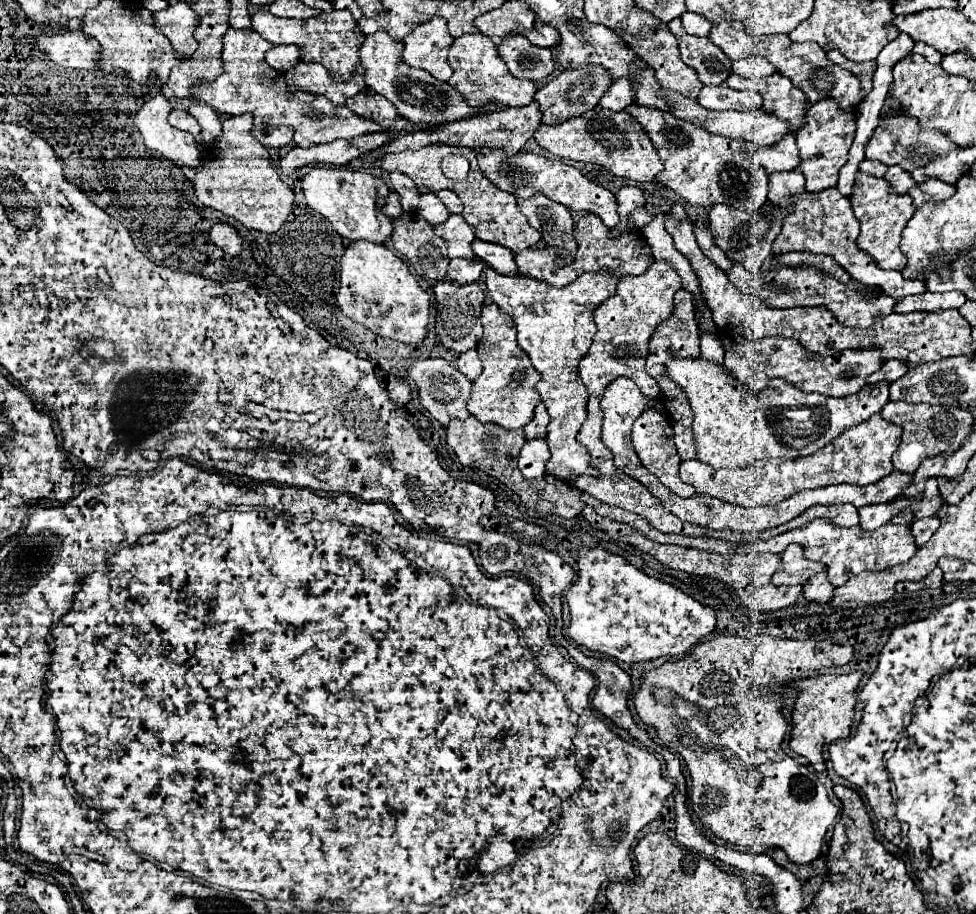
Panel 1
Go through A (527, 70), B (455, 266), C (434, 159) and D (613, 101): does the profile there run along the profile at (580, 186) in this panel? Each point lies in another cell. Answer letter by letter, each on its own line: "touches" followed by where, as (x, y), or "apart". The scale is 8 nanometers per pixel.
A: apart
B: apart
C: touches (490, 181)
D: apart

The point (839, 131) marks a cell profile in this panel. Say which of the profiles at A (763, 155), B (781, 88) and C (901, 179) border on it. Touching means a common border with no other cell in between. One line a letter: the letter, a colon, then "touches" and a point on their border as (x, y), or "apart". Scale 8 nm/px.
A: touches (798, 148)
B: touches (802, 122)
C: apart

